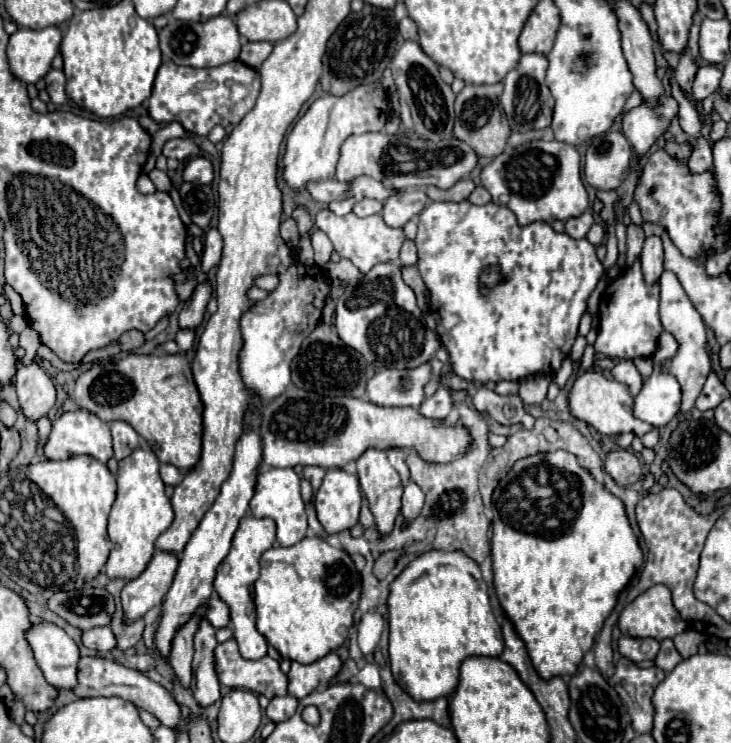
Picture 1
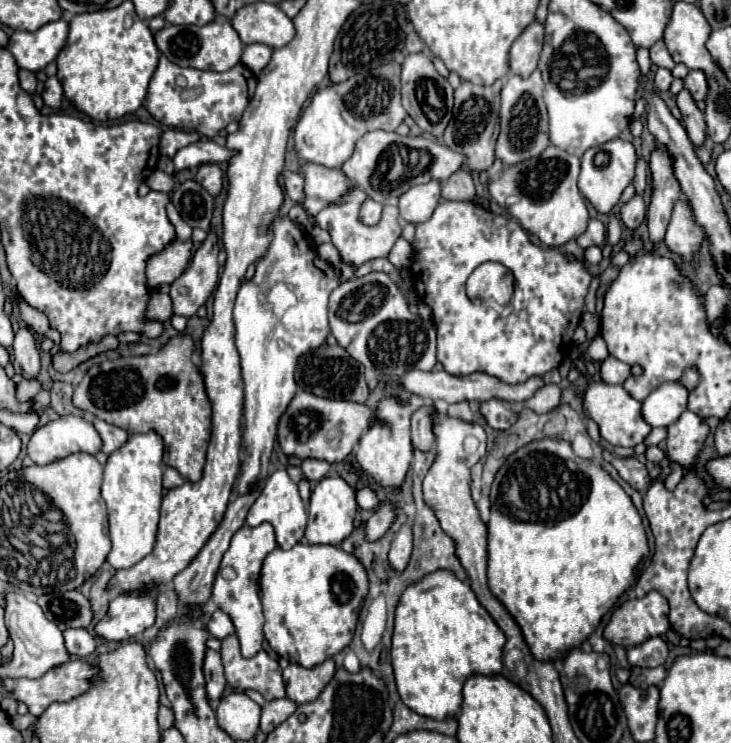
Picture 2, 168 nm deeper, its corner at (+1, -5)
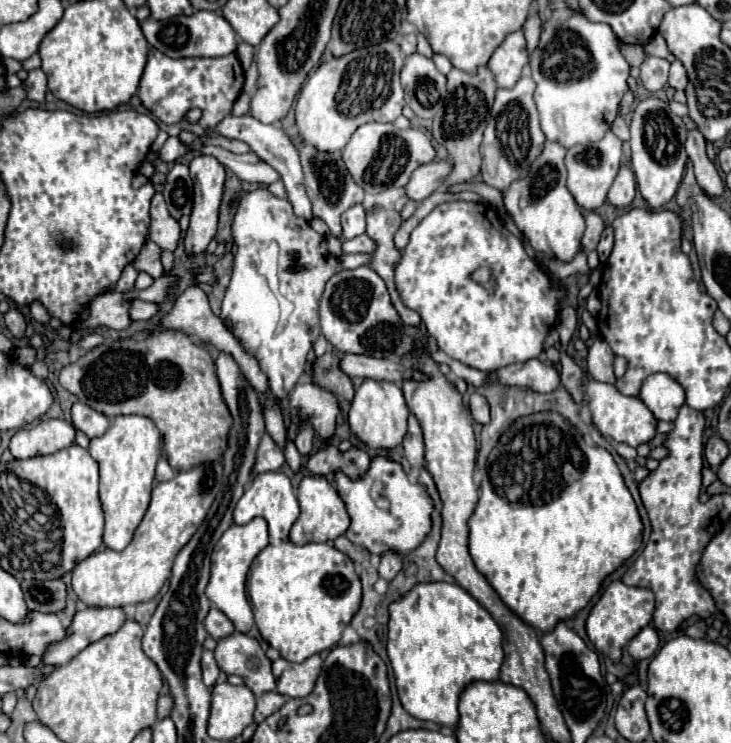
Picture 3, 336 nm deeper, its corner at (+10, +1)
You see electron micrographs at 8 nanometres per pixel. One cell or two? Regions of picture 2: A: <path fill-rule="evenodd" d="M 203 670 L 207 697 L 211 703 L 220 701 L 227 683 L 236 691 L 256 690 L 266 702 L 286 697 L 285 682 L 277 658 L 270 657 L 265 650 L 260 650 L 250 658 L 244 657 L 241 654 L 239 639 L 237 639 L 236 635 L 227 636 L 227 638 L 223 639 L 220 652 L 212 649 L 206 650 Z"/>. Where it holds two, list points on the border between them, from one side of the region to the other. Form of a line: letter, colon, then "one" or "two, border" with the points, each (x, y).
A: two, border (220, 652), (223, 668), (226, 683)

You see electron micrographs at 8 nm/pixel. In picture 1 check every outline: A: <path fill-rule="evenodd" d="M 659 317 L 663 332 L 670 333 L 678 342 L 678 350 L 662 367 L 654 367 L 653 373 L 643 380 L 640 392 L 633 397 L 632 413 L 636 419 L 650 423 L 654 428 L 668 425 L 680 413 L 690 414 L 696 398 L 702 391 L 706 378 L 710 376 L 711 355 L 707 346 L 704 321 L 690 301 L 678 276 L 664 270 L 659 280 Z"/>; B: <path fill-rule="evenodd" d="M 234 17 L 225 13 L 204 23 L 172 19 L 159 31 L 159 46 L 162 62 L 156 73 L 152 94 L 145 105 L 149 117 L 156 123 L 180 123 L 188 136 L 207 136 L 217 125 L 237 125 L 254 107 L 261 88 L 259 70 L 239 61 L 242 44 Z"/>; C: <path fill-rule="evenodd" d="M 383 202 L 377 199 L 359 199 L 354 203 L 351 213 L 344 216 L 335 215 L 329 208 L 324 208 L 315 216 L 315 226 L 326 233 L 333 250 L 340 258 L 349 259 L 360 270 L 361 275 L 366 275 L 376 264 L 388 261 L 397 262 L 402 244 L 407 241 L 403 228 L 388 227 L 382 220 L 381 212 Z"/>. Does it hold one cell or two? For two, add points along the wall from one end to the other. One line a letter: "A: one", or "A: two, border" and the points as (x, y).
A: two, border (662, 368), (669, 372), (679, 384), (681, 412)
B: two, border (162, 60), (168, 59), (180, 65), (197, 68), (217, 66), (232, 60), (238, 60)
C: two, border (351, 213), (353, 212), (358, 216), (380, 214)

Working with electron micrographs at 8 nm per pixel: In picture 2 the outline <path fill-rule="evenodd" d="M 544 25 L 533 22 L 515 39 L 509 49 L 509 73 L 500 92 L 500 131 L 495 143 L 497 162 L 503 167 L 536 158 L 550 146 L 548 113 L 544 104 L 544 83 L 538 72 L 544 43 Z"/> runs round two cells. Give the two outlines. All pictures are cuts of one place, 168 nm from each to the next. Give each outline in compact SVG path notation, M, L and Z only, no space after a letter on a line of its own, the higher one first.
M533 22L515 39L509 49L510 75L528 77L535 69L538 69L544 32L544 25Z
M538 69L528 77L508 75L500 92L500 131L495 143L497 162L503 167L536 158L550 146L548 137L548 113L544 104L544 83Z

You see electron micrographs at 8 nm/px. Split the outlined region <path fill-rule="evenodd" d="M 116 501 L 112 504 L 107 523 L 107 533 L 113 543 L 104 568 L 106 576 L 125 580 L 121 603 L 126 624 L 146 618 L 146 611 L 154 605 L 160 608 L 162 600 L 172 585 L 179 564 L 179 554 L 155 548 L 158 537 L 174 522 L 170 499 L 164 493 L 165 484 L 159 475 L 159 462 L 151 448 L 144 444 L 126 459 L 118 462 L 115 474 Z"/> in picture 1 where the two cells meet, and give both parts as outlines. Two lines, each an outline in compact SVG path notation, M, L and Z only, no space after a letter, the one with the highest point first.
M144 444L126 459L118 462L115 474L117 482L116 501L112 504L107 523L107 533L113 543L104 568L106 576L133 581L149 565L155 551L156 540L174 522L170 499L164 493L165 484L159 475L159 462L151 448Z
M156 550L145 571L133 581L125 582L121 592L121 603L126 624L148 617L146 611L154 605L160 608L172 585L178 564L179 554Z

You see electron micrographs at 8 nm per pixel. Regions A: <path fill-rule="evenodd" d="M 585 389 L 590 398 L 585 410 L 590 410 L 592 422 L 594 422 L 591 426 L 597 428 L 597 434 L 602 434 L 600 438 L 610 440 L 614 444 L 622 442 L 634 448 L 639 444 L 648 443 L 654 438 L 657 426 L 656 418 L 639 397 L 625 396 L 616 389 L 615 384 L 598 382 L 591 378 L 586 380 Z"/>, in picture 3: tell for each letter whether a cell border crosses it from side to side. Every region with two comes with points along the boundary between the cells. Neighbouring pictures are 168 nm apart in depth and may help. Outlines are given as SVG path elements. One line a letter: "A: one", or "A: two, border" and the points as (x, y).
A: one

